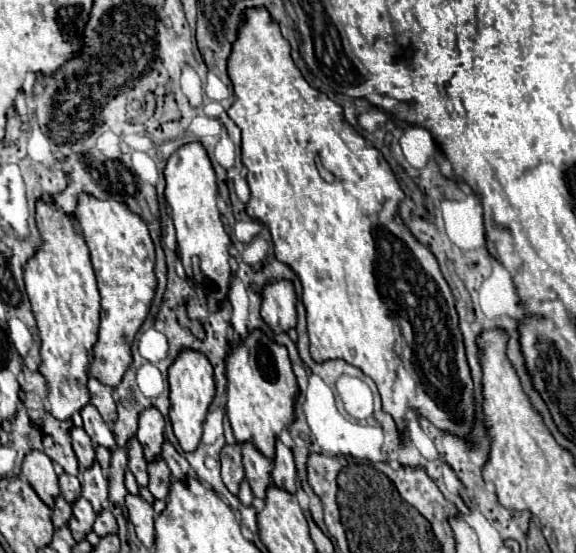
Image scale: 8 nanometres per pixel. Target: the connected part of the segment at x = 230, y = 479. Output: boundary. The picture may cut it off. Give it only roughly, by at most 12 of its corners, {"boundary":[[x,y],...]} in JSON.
{"boundary":[[237,445],[221,451],[221,477],[231,493],[243,481],[243,463]]}

